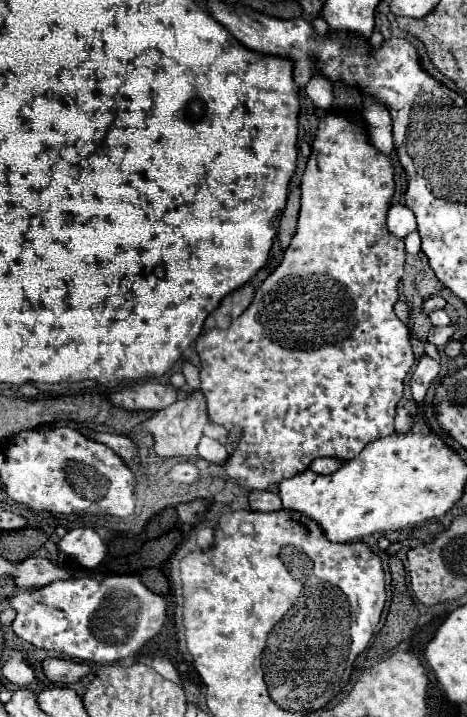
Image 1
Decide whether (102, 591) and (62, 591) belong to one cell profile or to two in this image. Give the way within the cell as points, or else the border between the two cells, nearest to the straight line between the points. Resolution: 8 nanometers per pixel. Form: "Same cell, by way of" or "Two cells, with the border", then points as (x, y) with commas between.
Same cell, by way of (95, 599), (73, 607)

